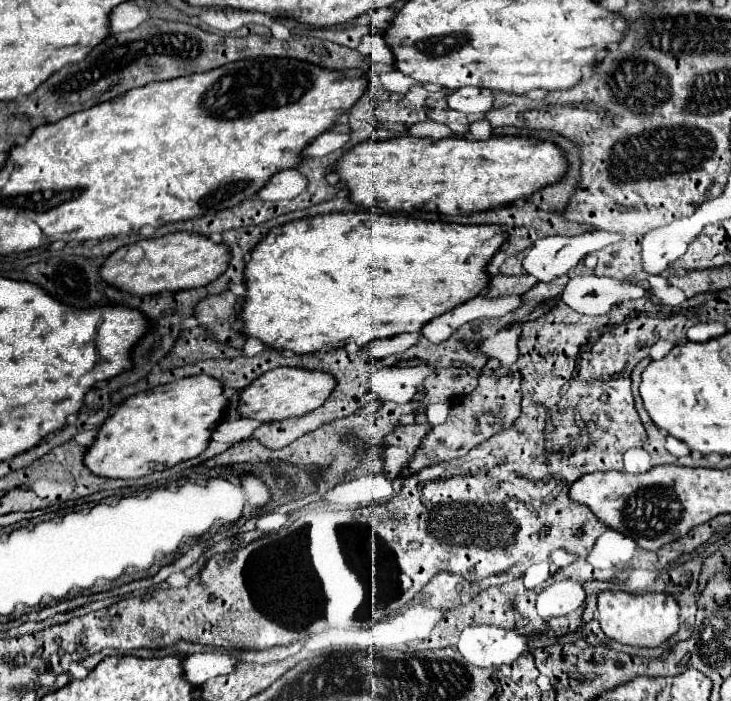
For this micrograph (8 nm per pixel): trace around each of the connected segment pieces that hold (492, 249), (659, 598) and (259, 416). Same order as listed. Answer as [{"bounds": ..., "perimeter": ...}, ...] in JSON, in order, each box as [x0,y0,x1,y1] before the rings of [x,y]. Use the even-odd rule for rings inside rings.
[{"bounds":[239,210,507,354],"perimeter":[[[373,210],[339,212],[339,214],[323,214],[323,216],[307,216],[301,220],[291,220],[281,226],[275,226],[263,238],[263,242],[259,242],[259,246],[253,250],[251,262],[245,266],[247,296],[245,296],[245,308],[239,314],[239,320],[243,322],[245,336],[255,336],[261,342],[265,342],[269,348],[283,348],[295,354],[317,352],[323,346],[343,348],[349,342],[355,342],[357,346],[367,346],[371,340],[377,340],[377,338],[391,338],[405,332],[419,332],[425,326],[425,322],[431,322],[433,318],[445,312],[451,312],[459,304],[465,304],[467,300],[479,296],[489,286],[491,276],[487,272],[487,264],[491,262],[491,256],[495,256],[495,252],[501,250],[505,240],[507,240],[507,234],[497,224],[465,226],[465,224],[451,224],[451,222],[427,222],[413,216],[377,214]]]},{"bounds":[595,590,679,648],"perimeter":[[[603,590],[597,596],[595,618],[599,620],[601,630],[615,642],[655,648],[679,630],[679,604],[667,592],[631,594],[623,590]]]},{"bounds":[239,366,335,422],"perimeter":[[[281,366],[271,372],[265,372],[259,380],[255,380],[249,388],[243,390],[239,412],[245,418],[253,418],[259,422],[277,422],[285,418],[303,416],[319,408],[319,404],[323,404],[323,400],[327,400],[327,396],[331,394],[331,388],[335,388],[335,376],[327,376],[327,372]]]}]

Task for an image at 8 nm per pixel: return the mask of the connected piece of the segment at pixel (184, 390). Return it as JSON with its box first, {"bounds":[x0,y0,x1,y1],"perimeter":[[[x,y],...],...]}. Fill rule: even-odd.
{"bounds":[85,376,229,478],"perimeter":[[[189,376],[175,382],[169,382],[165,386],[157,386],[149,392],[135,394],[127,398],[115,414],[99,428],[97,440],[85,454],[85,466],[105,478],[141,478],[153,472],[161,472],[165,468],[171,468],[175,464],[181,464],[185,460],[191,460],[205,452],[209,446],[211,434],[217,428],[219,420],[223,420],[223,414],[229,406],[229,400],[223,394],[223,386],[219,380],[211,376]]]}

